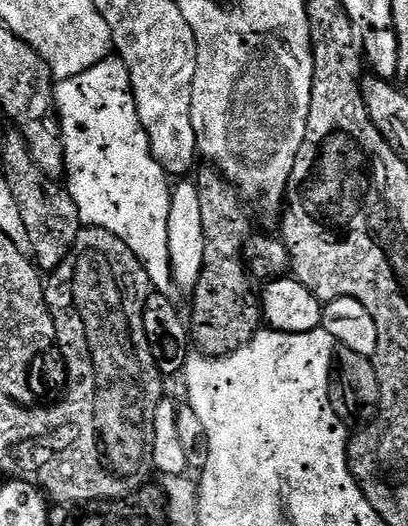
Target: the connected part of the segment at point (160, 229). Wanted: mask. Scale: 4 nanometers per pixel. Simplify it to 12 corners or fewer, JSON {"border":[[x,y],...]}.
{"border":[[128,66],[56,81],[82,225],[174,287],[171,176],[149,149]]}

